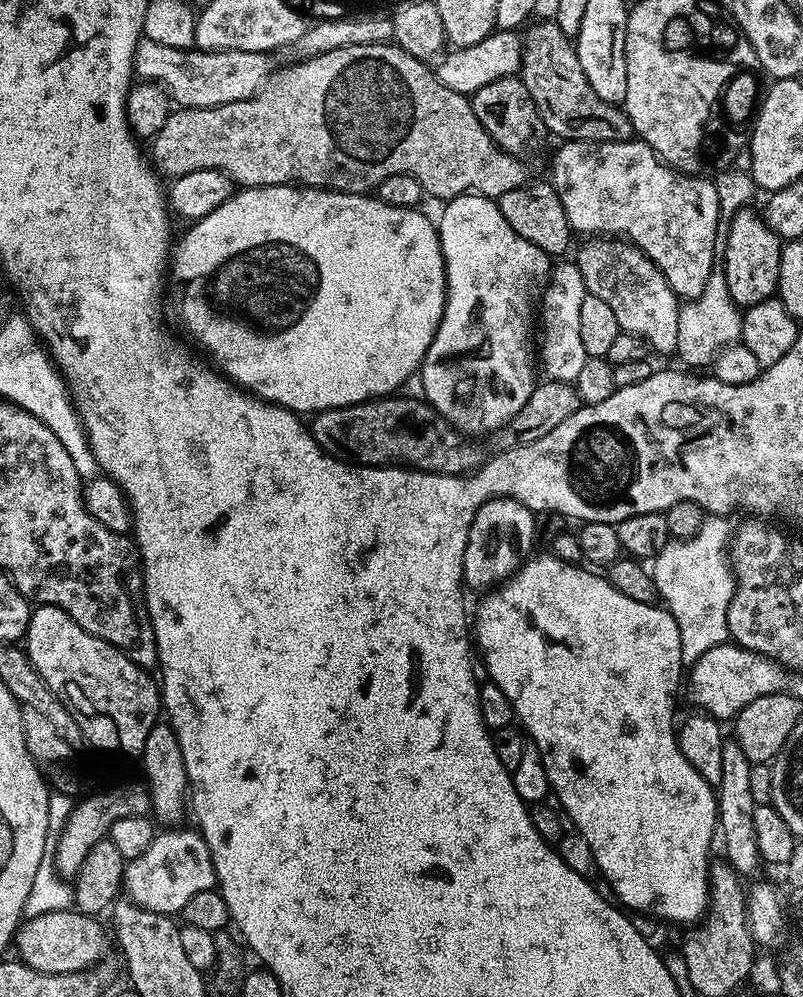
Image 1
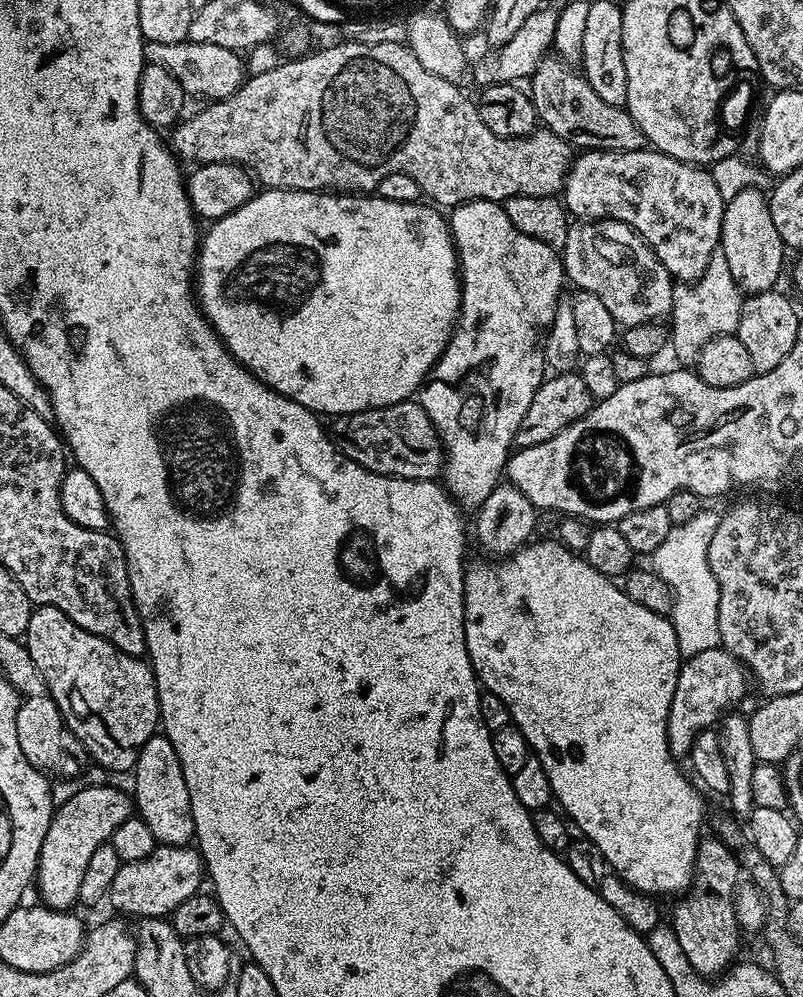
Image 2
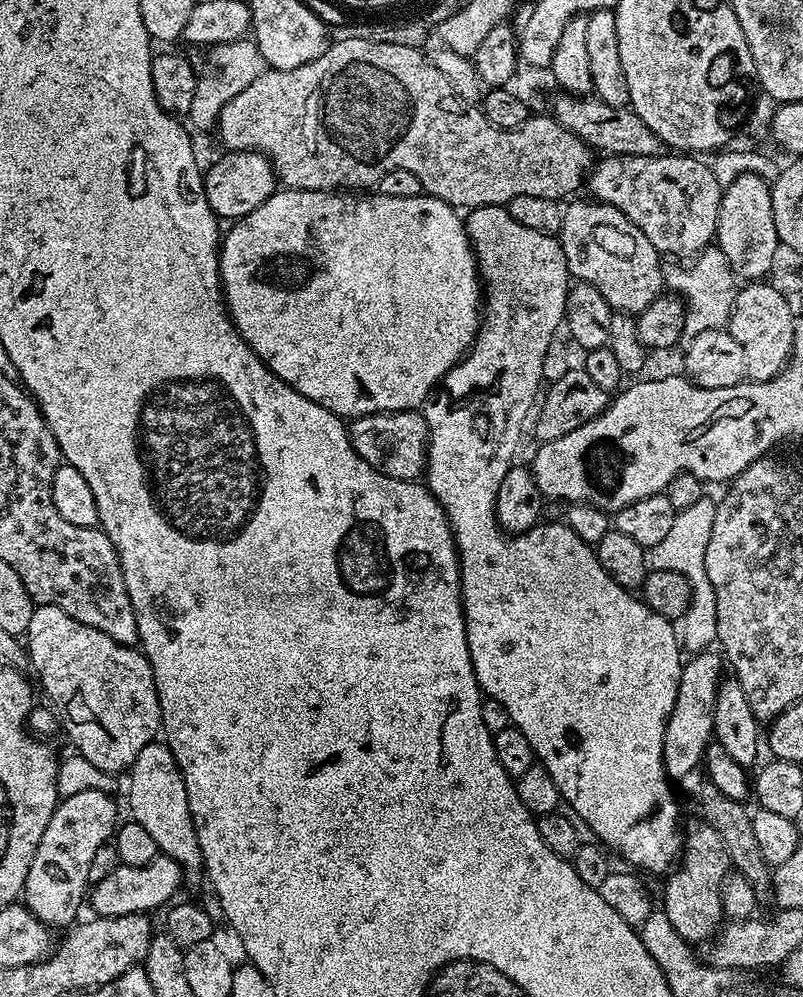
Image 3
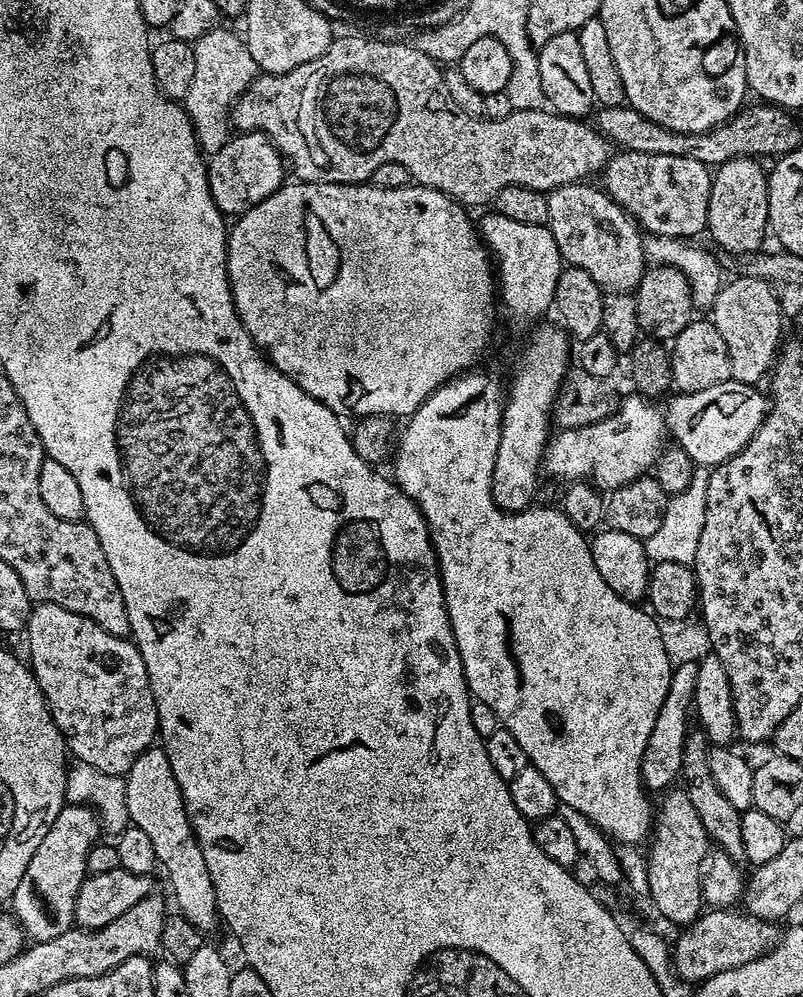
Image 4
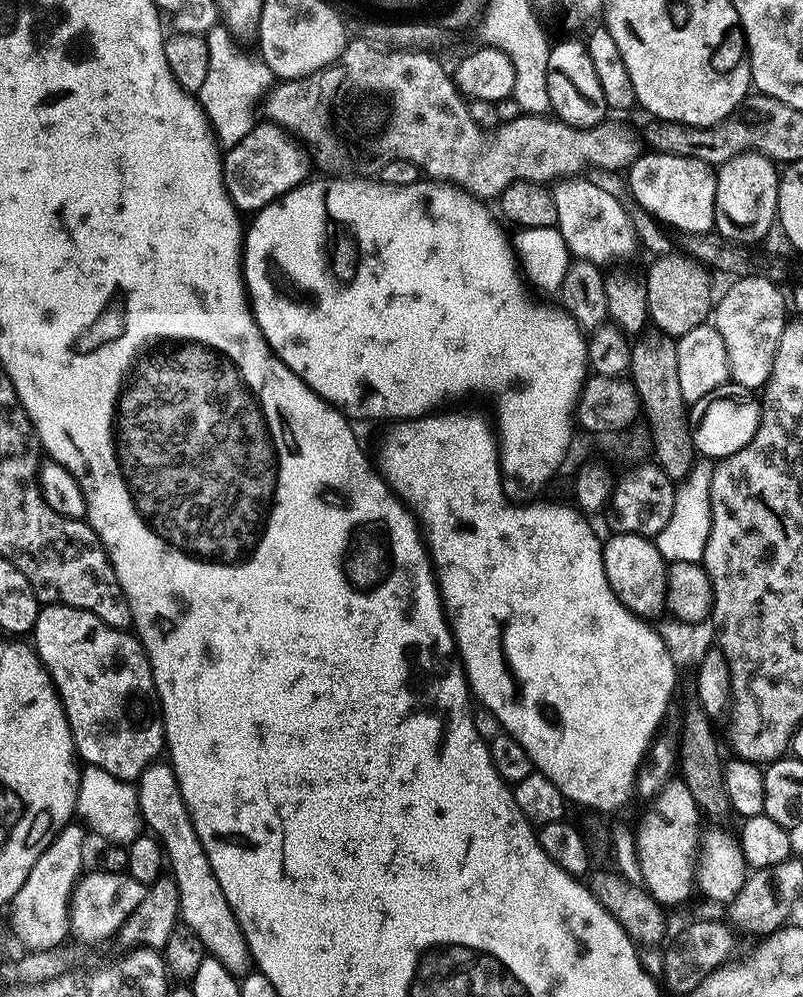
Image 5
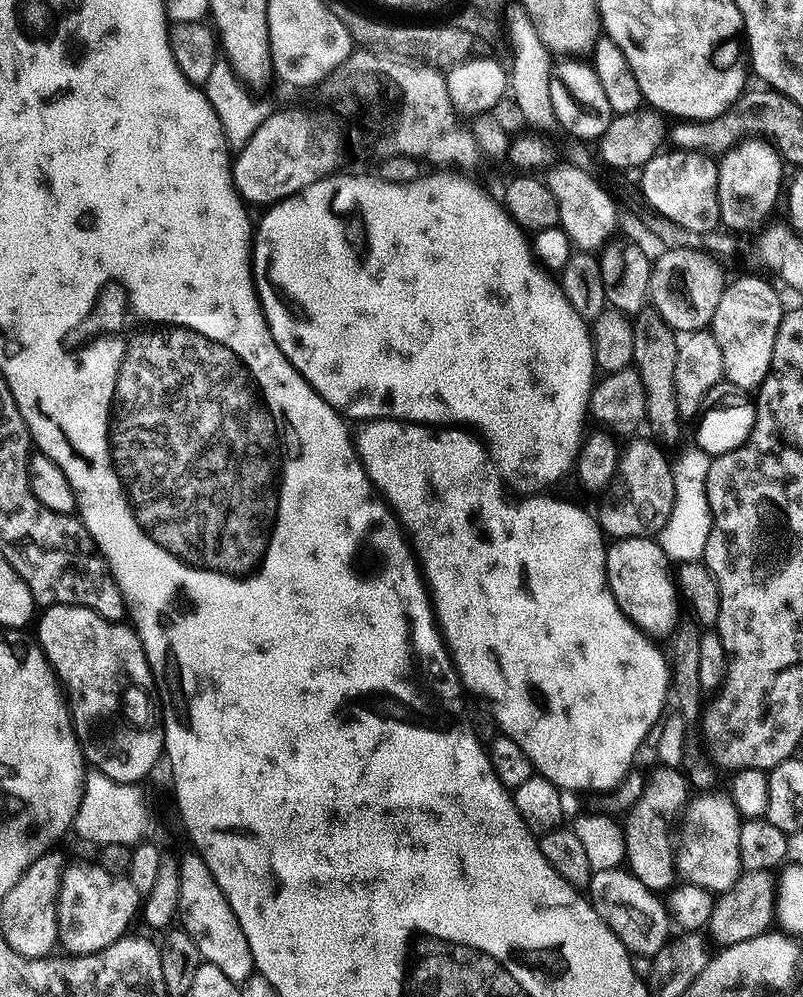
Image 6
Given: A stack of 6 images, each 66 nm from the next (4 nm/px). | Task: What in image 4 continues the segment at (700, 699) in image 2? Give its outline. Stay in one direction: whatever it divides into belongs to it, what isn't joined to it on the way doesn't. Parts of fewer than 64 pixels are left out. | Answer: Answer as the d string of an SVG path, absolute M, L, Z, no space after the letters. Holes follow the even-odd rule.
M682 664L673 671L672 684L668 687L668 696L664 699L662 710L654 724L650 742L644 751L644 766L642 775L645 789L649 793L663 793L671 789L672 784L681 779L683 766L684 742L690 733L688 727L688 711L693 711L693 696L695 694L696 672L693 665Z

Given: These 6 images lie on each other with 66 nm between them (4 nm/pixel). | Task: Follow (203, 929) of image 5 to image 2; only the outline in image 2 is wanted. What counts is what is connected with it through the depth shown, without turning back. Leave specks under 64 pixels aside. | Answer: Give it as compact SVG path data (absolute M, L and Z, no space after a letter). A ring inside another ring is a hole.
M157 732L152 735L142 746L132 771L132 778L135 811L140 820L146 822L146 826L150 826L157 844L191 845L196 831L190 810L190 794L186 789L186 780L182 775L182 764L178 762L178 754L163 733Z

